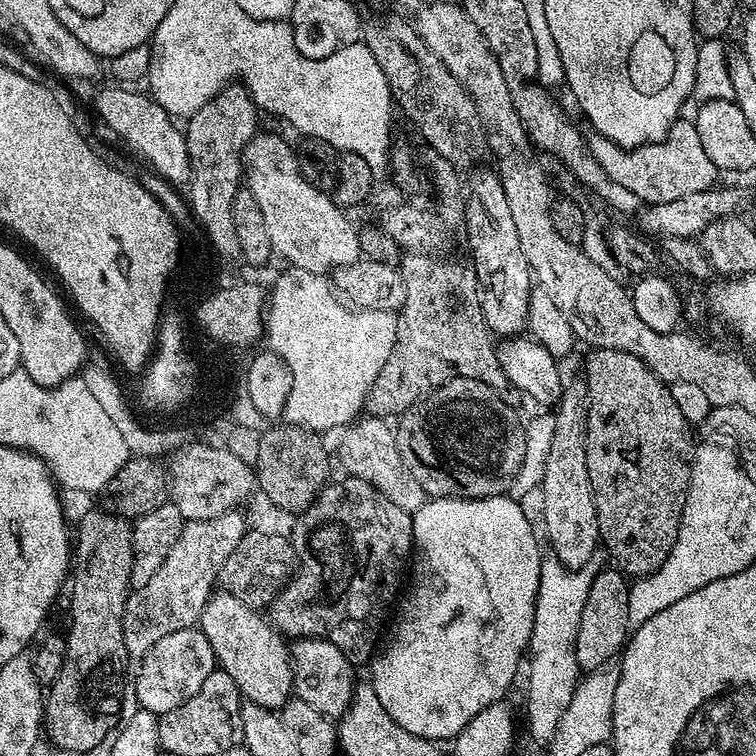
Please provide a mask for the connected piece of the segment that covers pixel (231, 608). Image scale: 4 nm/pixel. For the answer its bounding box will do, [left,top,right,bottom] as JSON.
[198,590,294,710]

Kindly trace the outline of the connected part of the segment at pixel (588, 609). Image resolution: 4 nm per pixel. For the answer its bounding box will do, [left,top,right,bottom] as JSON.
[576,567,630,673]

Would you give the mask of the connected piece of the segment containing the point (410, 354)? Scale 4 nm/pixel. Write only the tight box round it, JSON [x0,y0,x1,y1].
[367,255,522,418]

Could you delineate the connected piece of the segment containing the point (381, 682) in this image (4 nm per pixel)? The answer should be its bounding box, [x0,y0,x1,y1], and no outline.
[370,496,542,742]

